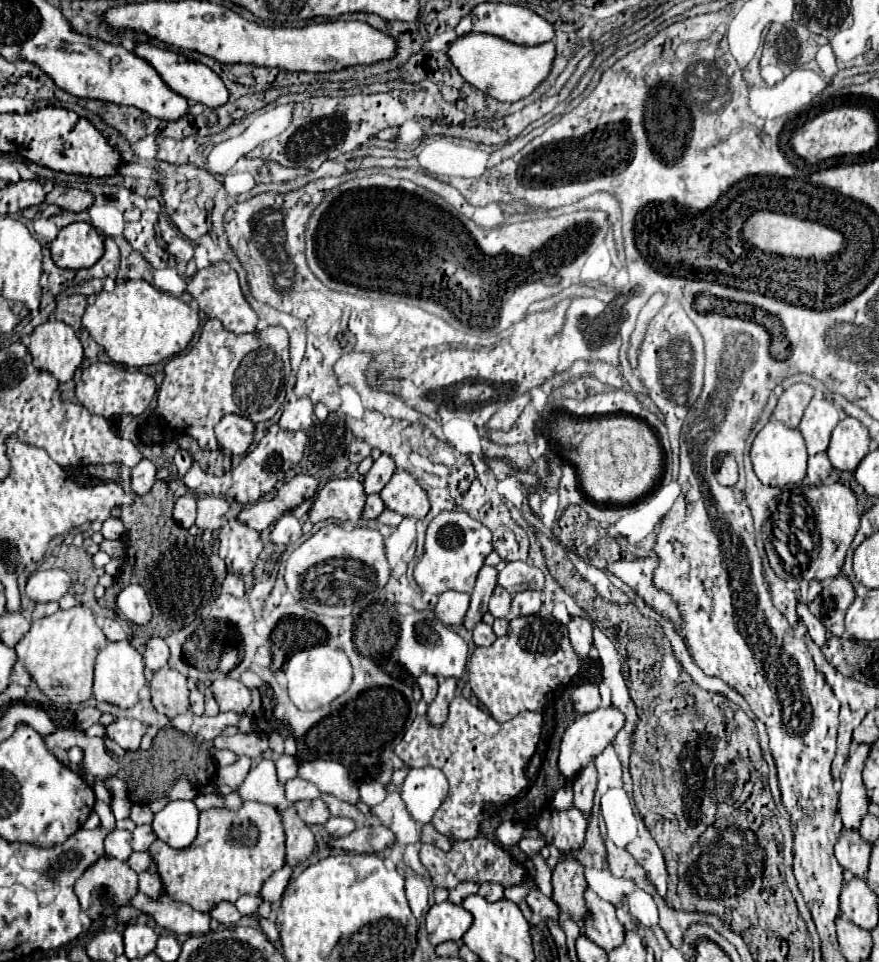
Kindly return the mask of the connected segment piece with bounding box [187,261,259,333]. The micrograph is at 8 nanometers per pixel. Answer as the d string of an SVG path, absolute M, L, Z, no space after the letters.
M219 261L219 263L213 263L201 271L197 271L189 285L187 285L187 293L197 299L199 303L199 309L209 317L217 317L221 319L223 327L231 333L253 333L255 331L255 325L257 325L257 315L255 311L251 309L251 305L245 301L243 293L241 293L241 287L239 287L239 279L237 279L237 273L225 263L225 261Z

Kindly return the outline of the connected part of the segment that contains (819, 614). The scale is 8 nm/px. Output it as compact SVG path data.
M837 575L829 583L825 583L823 591L815 597L815 601L809 603L809 609L827 627L831 635L841 637L845 631L843 617L853 599L855 599L855 589L851 581L845 575Z

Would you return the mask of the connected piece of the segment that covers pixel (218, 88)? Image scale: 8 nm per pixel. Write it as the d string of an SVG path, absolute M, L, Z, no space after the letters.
M135 43L133 53L135 53L137 57L145 59L149 65L153 65L153 69L159 73L159 77L161 77L175 93L179 93L181 97L199 101L199 103L203 103L203 105L207 105L207 107L219 107L219 105L227 103L229 93L227 93L223 81L219 79L217 73L213 73L213 71L211 71L209 67L205 67L203 63L199 63L199 61L187 61L187 59L181 57L179 53L169 51L169 49L159 49L159 47L155 47L153 43Z

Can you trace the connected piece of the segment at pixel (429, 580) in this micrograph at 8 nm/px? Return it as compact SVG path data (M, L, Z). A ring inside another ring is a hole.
M441 511L427 527L425 553L415 565L415 581L421 587L423 595L430 595L430 605L436 604L439 596L447 589L471 593L479 569L485 563L485 557L493 551L491 531L471 519L465 511Z

